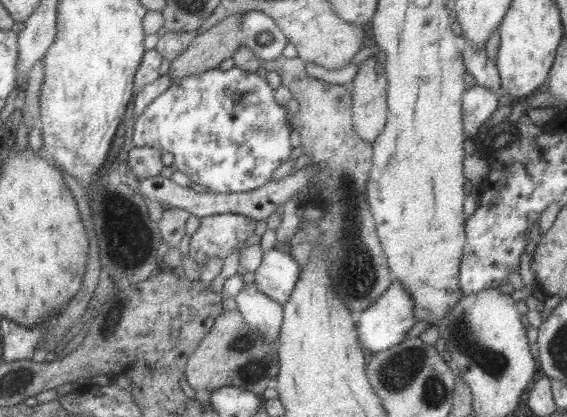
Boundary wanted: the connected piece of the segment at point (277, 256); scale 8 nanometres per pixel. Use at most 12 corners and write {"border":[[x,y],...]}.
{"border":[[271,249],[253,272],[261,294],[283,306],[301,268]]}

